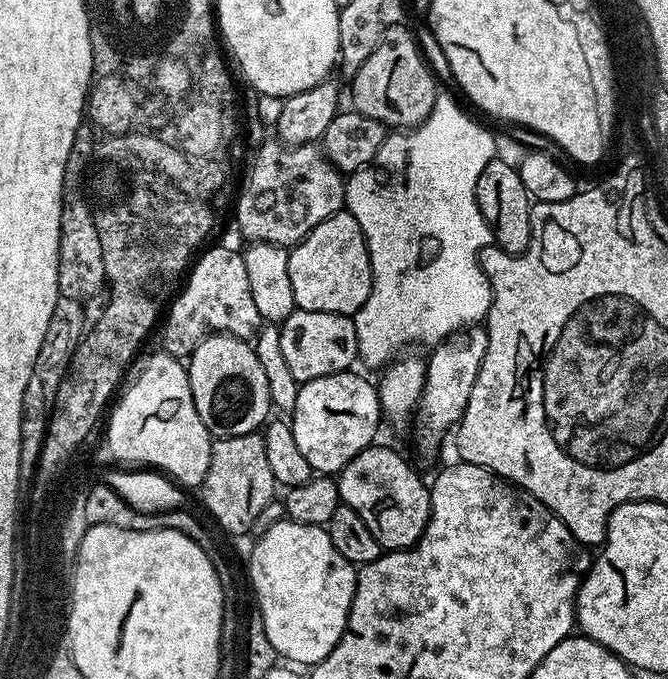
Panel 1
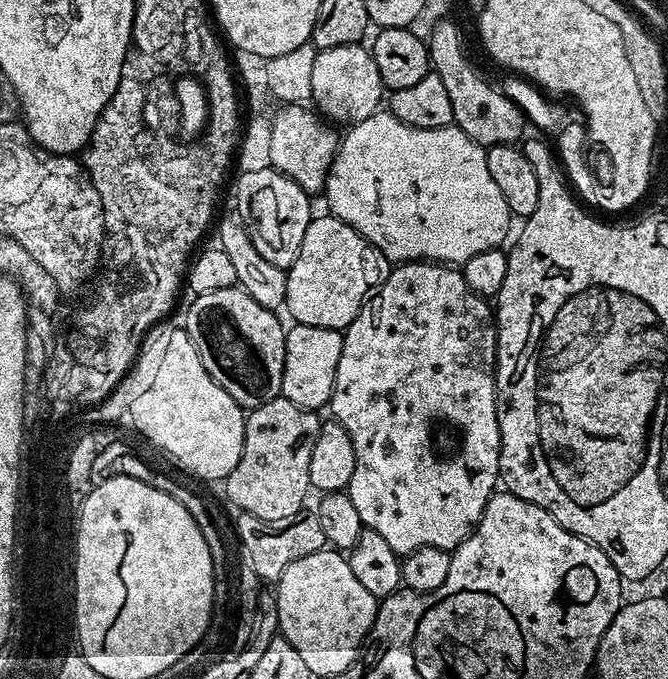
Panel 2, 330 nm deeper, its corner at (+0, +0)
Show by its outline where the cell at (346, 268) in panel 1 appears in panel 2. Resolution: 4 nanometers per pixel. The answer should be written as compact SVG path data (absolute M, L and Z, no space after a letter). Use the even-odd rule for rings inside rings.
M325 214L325 216L317 215L310 222L310 226L306 226L306 238L302 238L302 246L298 250L298 258L294 258L291 268L287 269L288 281L286 282L286 312L289 312L291 318L297 324L305 324L306 326L322 326L323 328L339 328L341 330L347 328L350 322L354 322L354 318L358 314L358 310L364 304L365 300L380 287L380 283L387 280L390 271L390 261L384 257L380 251L365 236L360 236L352 225L342 222L336 216Z

